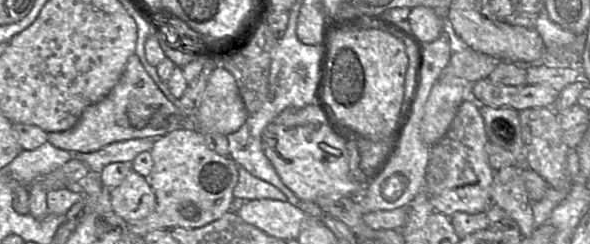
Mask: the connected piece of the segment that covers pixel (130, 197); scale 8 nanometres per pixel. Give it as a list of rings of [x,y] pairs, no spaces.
[[[132,170],[117,187],[111,188],[113,212],[126,222],[149,216],[156,207],[156,196],[148,179]]]

